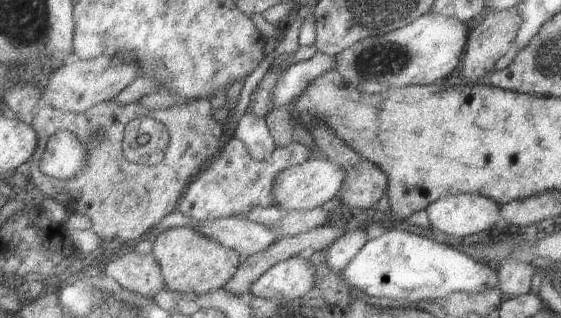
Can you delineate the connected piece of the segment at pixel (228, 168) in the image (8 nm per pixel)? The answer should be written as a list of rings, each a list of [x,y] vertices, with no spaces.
[[[232,137],[219,155],[210,160],[203,171],[192,181],[179,205],[179,211],[194,221],[215,220],[240,216],[251,212],[256,206],[275,205],[275,181],[285,169],[304,163],[316,156],[306,145],[290,142],[286,147],[276,148],[270,158],[257,160],[240,138]]]

